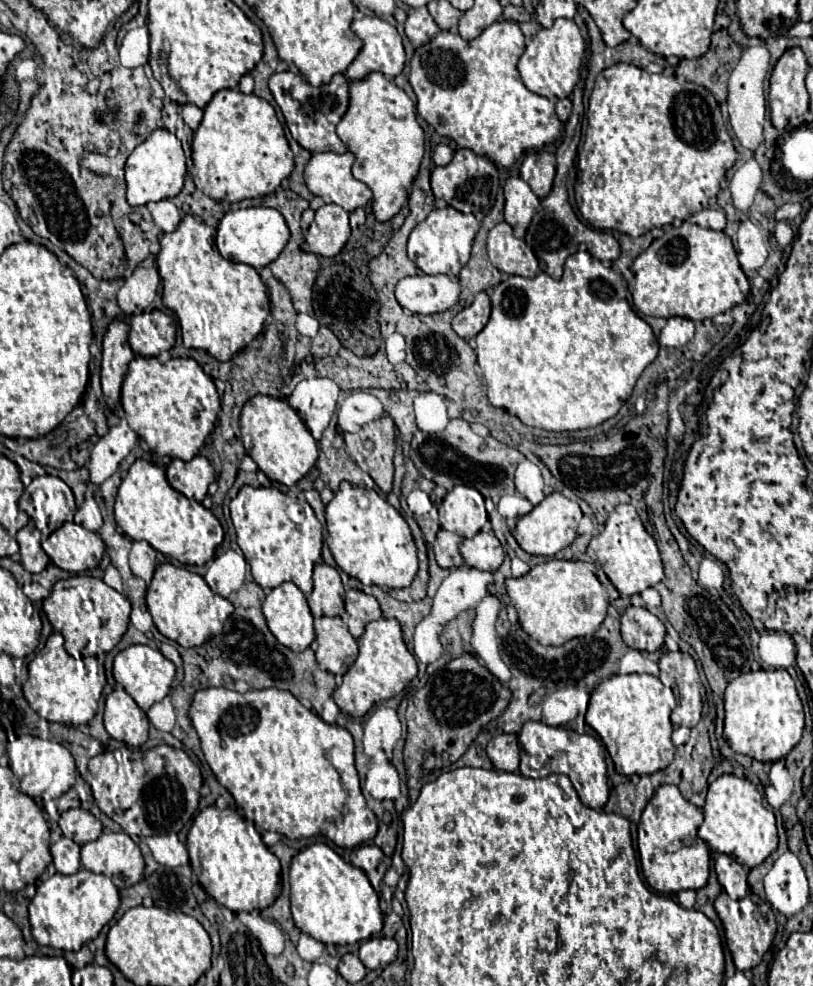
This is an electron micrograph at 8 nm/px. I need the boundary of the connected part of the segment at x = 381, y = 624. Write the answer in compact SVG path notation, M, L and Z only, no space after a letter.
M382 617L378 621L368 623L358 643L360 643L360 655L354 661L354 665L346 671L342 685L336 687L332 695L336 705L352 717L364 717L376 703L398 695L418 673L416 659L408 651L402 639L402 627L396 619Z

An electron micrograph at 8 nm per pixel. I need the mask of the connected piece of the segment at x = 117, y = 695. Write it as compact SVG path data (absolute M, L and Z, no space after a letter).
M118 685L106 697L104 709L104 727L116 741L124 741L126 745L140 747L148 739L148 717L136 705L136 701Z

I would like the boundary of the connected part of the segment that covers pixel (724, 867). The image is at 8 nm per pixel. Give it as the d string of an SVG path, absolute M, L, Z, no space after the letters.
M718 855L716 863L714 863L718 881L722 885L722 889L730 895L730 899L738 901L748 893L748 883L746 883L746 871L740 863L736 863L734 857L730 855Z

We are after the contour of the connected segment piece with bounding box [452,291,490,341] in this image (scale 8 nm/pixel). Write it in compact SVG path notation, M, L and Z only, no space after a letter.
M482 291L475 296L474 302L462 309L454 321L452 321L452 329L464 337L466 341L470 341L472 337L476 337L490 317L490 299L486 292Z

